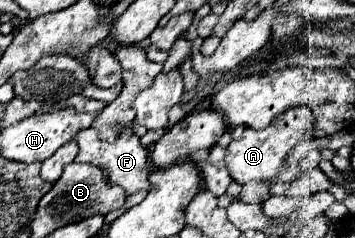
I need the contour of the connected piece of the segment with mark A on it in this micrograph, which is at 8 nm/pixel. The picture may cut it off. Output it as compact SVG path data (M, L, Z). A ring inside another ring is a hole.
M292 107L284 113L280 113L266 129L252 129L246 127L238 139L232 139L226 153L226 169L230 177L244 185L248 181L264 181L268 183L282 167L284 159L288 157L290 149L296 147L300 141L304 141L310 135L310 129L314 125L314 117L310 113L310 107Z

